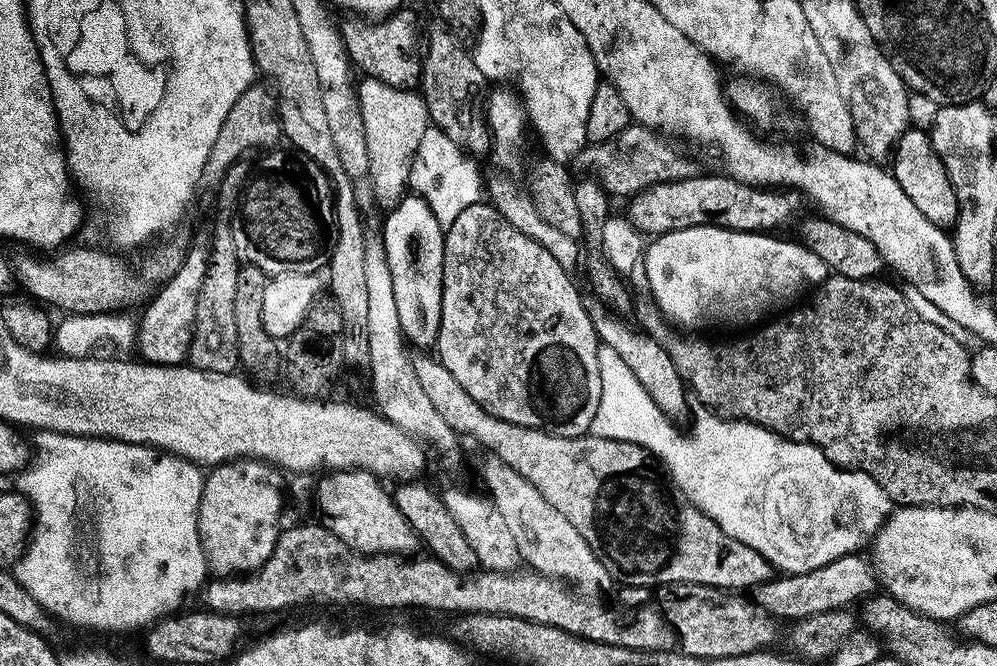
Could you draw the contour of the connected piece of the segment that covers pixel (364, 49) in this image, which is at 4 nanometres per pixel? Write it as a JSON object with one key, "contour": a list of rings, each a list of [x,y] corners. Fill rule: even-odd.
{"contour":[[[407,6],[396,9],[388,17],[372,21],[367,17],[362,17],[358,14],[352,14],[346,17],[343,24],[339,25],[338,34],[341,39],[341,44],[345,51],[345,55],[349,60],[349,63],[354,65],[362,71],[365,77],[374,78],[378,81],[382,81],[392,87],[403,89],[415,89],[419,85],[420,81],[420,61],[419,55],[412,52],[412,48],[409,44],[412,32],[416,28],[416,22],[418,20],[417,14],[408,9]]]}

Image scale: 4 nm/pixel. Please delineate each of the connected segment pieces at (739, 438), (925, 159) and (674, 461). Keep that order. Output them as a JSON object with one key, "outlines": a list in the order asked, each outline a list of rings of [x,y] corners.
{"outlines":[[[[711,410],[701,413],[696,420],[700,468],[709,486],[716,491],[721,510],[728,515],[719,517],[718,522],[722,530],[731,536],[737,535],[736,524],[744,524],[747,520],[756,524],[756,540],[751,541],[751,546],[754,550],[770,554],[771,567],[777,573],[797,576],[818,570],[840,556],[855,553],[875,537],[893,511],[893,501],[889,500],[873,476],[838,467],[826,458],[822,449],[788,440],[749,420],[730,420]]],[[[915,126],[909,127],[908,130],[901,134],[899,143],[894,148],[894,159],[896,165],[890,168],[895,176],[898,186],[906,190],[906,198],[930,218],[939,228],[947,229],[955,225],[956,215],[958,214],[958,202],[955,200],[954,186],[951,185],[950,178],[946,172],[946,166],[940,160],[932,145],[931,135]]],[[[601,347],[598,366],[602,378],[602,394],[594,414],[591,435],[637,444],[639,448],[652,453],[664,465],[669,476],[679,477],[680,454],[676,451],[676,428],[672,425],[675,423],[662,410],[658,410],[658,406],[654,406],[653,398],[646,394],[641,383],[630,372],[630,367],[618,358],[614,350]]]]}

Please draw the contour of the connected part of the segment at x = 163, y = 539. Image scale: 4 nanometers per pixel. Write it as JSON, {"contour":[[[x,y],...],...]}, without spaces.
{"contour":[[[37,431],[34,437],[40,453],[37,456],[35,453],[34,463],[15,477],[15,487],[32,505],[35,531],[24,550],[23,558],[14,566],[14,575],[16,581],[44,607],[50,617],[57,621],[60,619],[64,624],[73,624],[76,628],[93,628],[96,632],[132,632],[135,628],[144,630],[157,620],[173,615],[191,592],[199,593],[203,589],[210,569],[204,559],[204,548],[200,545],[196,515],[200,509],[205,473],[196,464],[181,456],[165,454],[147,444],[130,444],[120,440],[95,439],[91,436],[64,435],[49,431]]]}

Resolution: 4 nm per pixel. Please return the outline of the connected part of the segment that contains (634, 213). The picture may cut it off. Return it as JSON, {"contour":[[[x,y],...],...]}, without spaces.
{"contour":[[[706,172],[690,179],[648,187],[629,199],[626,217],[644,235],[655,238],[679,229],[697,228],[699,225],[772,234],[777,231],[779,224],[792,219],[795,221],[801,215],[802,200],[795,191],[777,190],[772,186],[754,187],[726,174],[719,175]]]}

